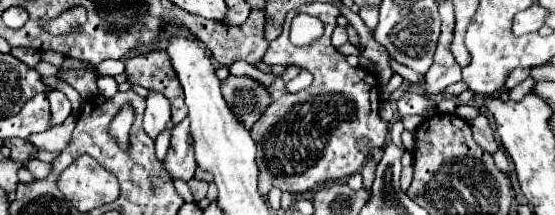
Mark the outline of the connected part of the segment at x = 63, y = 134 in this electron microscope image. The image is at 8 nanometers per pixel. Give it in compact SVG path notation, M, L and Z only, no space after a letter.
M69 116L61 126L55 126L55 128L49 128L47 132L29 136L29 142L35 144L39 150L61 152L69 144L69 138L71 138L73 128L75 128L75 118Z

